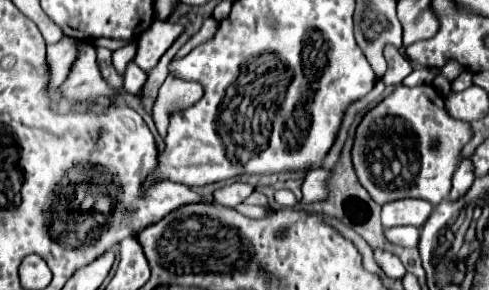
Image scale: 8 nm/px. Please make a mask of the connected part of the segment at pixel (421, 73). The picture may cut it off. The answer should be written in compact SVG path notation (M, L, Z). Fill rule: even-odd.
M423 67L414 70L404 80L403 84L409 87L414 87L421 84L431 84L434 78L441 73L441 69Z

